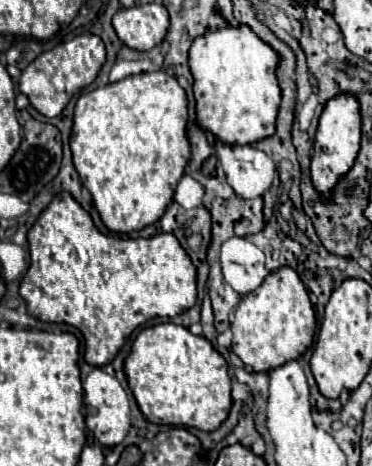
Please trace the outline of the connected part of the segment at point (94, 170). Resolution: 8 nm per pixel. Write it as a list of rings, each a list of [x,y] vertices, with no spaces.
[[[153,71],[153,73],[139,73],[139,75],[131,75],[123,81],[117,81],[117,83],[109,83],[105,87],[99,87],[95,91],[89,91],[89,93],[83,93],[79,99],[77,99],[77,107],[75,107],[75,115],[73,115],[73,129],[71,129],[71,139],[69,139],[69,147],[71,147],[71,153],[73,153],[73,163],[75,163],[75,169],[79,173],[79,179],[83,183],[85,189],[89,189],[91,197],[93,197],[93,203],[101,215],[101,221],[103,225],[113,231],[113,233],[133,233],[133,231],[139,231],[151,223],[155,223],[163,211],[167,209],[167,205],[171,203],[173,199],[173,191],[179,183],[179,179],[183,177],[185,173],[185,165],[191,157],[189,153],[189,143],[187,143],[187,137],[185,137],[185,125],[187,125],[187,95],[183,91],[183,87],[177,83],[175,77],[167,75],[165,71]]]

